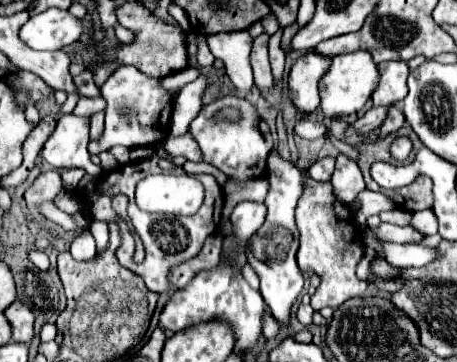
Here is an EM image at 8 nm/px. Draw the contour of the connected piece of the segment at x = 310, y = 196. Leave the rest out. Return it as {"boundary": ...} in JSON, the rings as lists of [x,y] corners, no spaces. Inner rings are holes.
{"boundary":[[[319,182],[311,185],[307,193],[297,203],[295,221],[299,225],[299,253],[297,263],[301,271],[313,271],[321,279],[321,287],[317,287],[315,295],[311,297],[311,307],[315,311],[323,307],[337,309],[341,303],[353,297],[363,297],[367,291],[367,283],[355,275],[355,265],[361,259],[361,233],[355,225],[353,213],[331,193],[331,183]]]}

